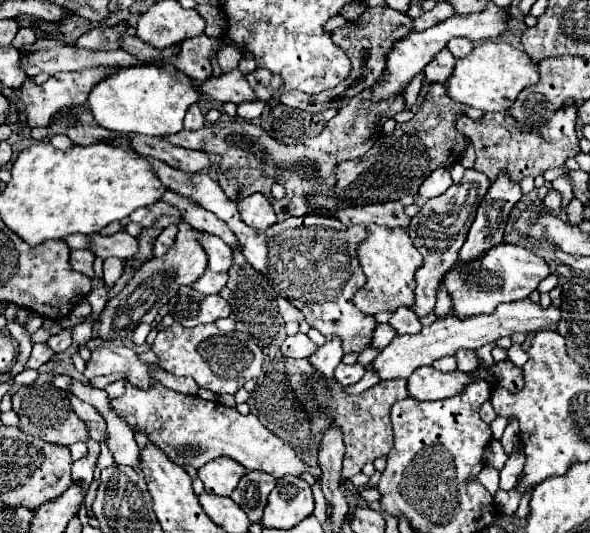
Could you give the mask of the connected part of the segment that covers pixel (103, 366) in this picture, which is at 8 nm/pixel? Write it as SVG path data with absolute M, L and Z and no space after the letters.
M100 345L92 349L92 357L86 361L84 377L92 379L98 375L110 375L110 373L126 373L126 381L130 381L136 387L150 387L154 383L154 377L148 373L146 363L138 359L138 355L128 347L116 347L116 345Z

